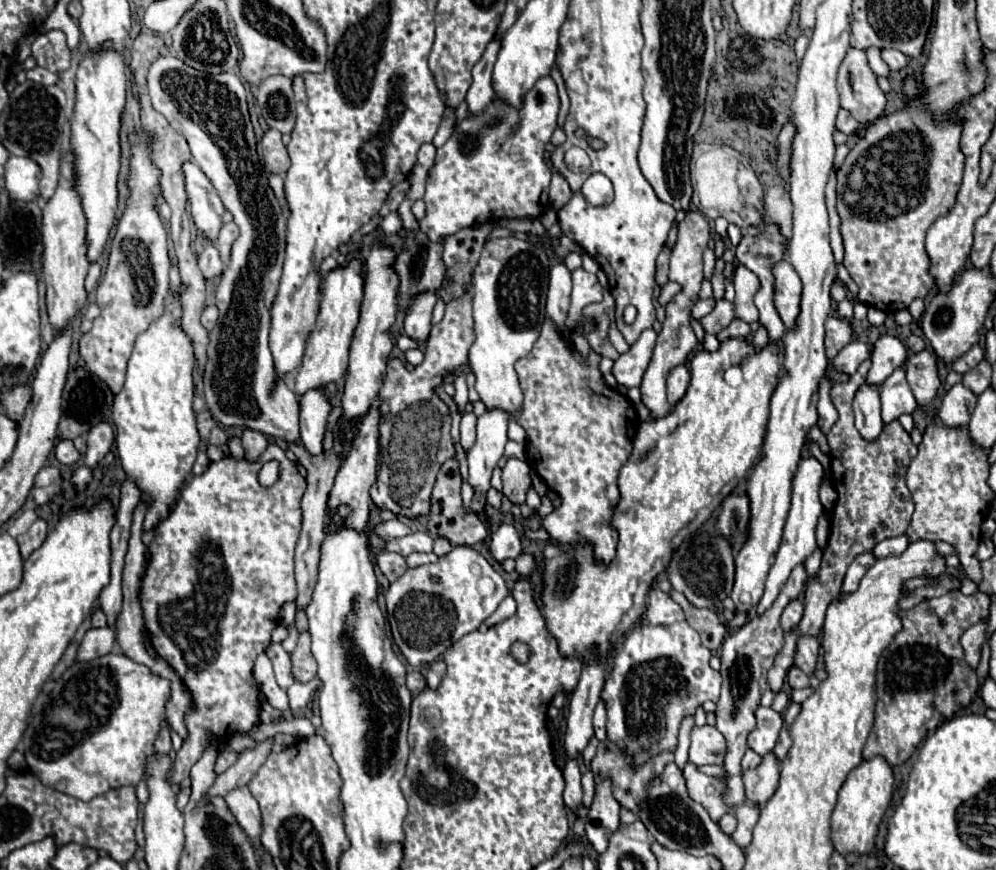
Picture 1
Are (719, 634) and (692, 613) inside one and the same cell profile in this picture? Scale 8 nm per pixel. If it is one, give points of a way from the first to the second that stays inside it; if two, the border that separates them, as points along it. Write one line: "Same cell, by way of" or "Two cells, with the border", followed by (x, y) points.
Same cell, by way of (706, 625)

